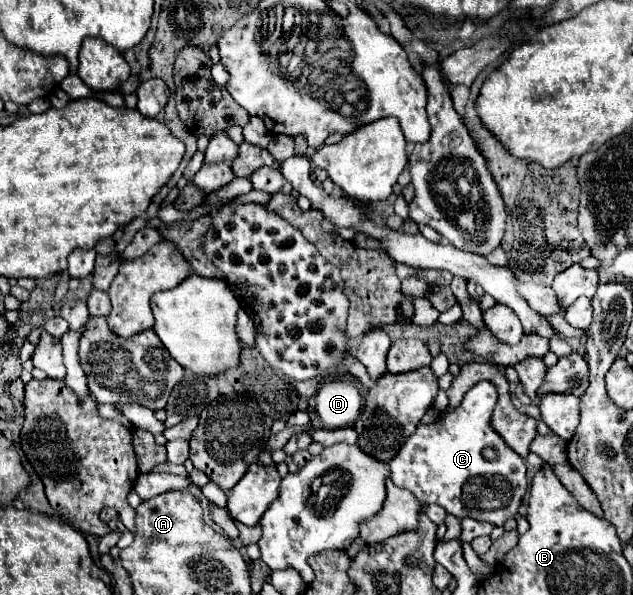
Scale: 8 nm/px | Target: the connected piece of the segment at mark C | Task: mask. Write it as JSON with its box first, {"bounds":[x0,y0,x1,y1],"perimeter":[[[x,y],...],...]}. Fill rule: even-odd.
{"bounds":[388,380,528,526],"perimeter":[[[480,380],[464,394],[456,408],[444,410],[430,424],[418,424],[410,440],[388,462],[392,482],[414,492],[422,504],[440,504],[456,518],[474,518],[494,526],[514,518],[528,490],[526,464],[492,426],[496,400],[496,386]]]}

